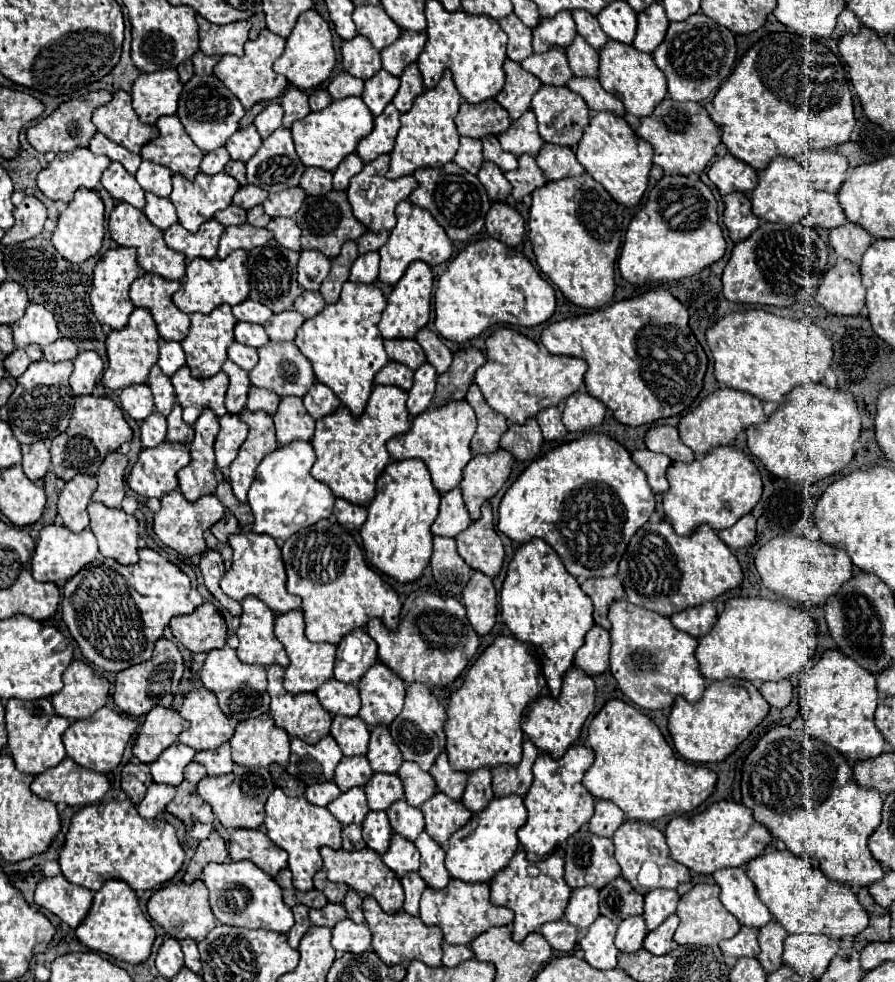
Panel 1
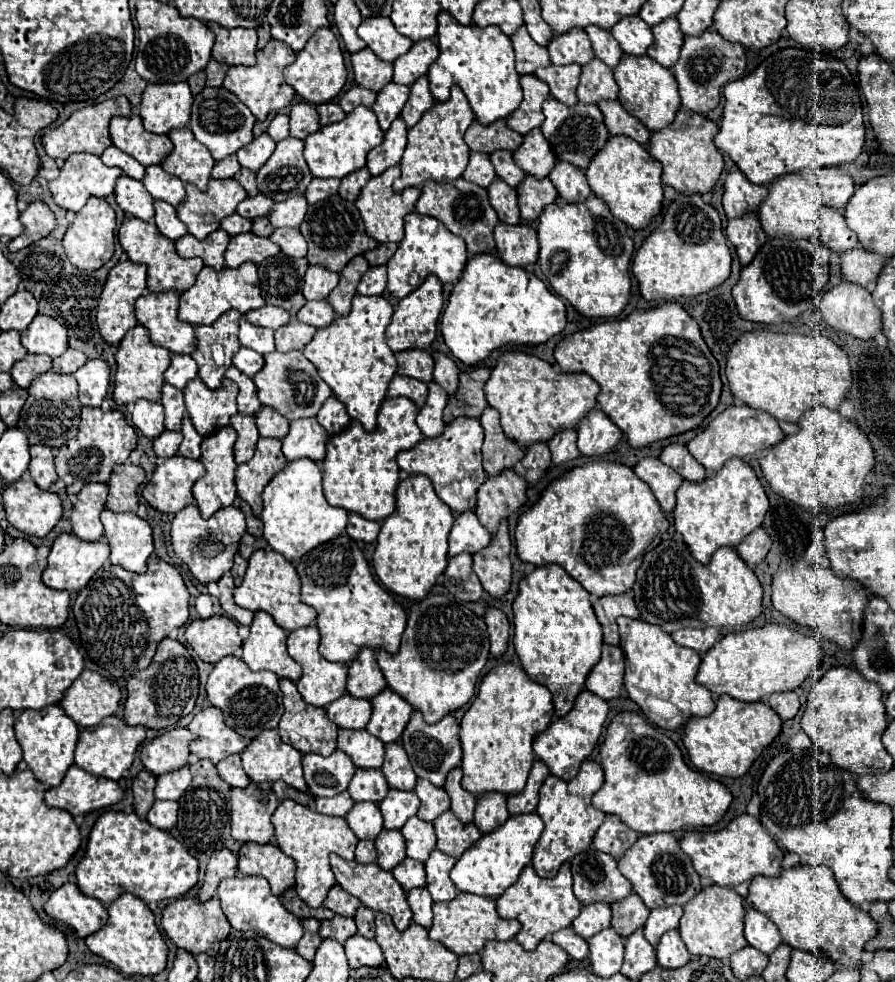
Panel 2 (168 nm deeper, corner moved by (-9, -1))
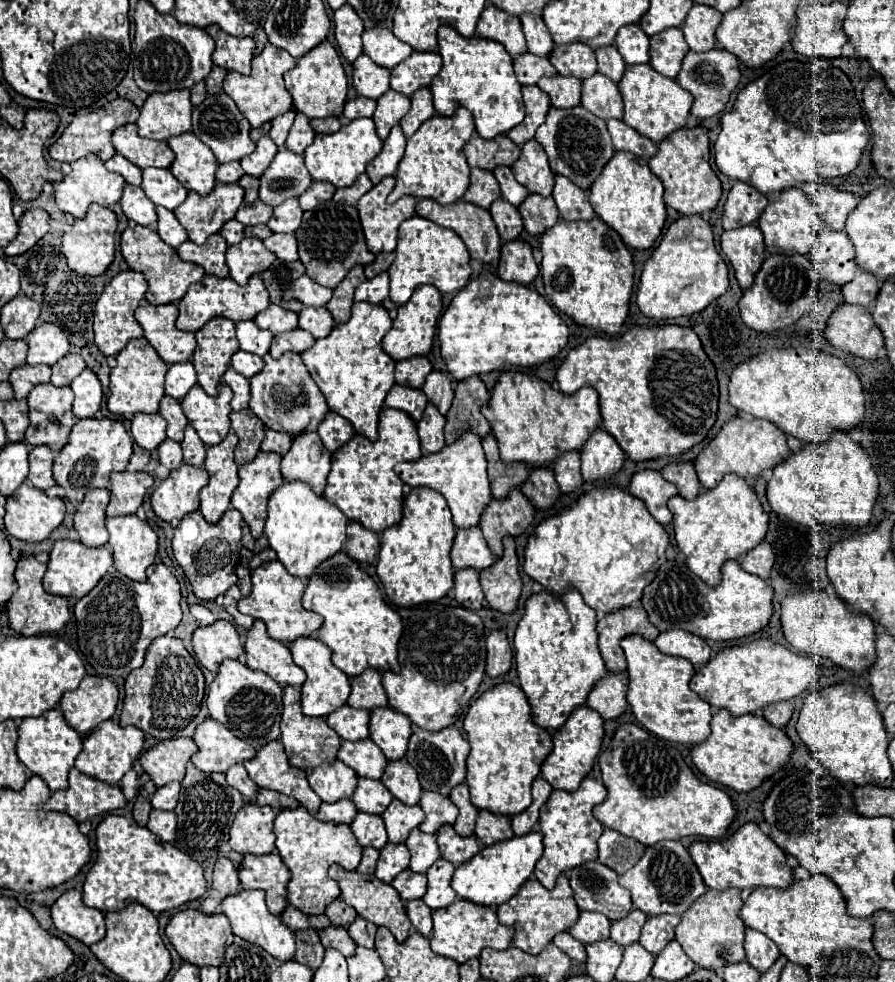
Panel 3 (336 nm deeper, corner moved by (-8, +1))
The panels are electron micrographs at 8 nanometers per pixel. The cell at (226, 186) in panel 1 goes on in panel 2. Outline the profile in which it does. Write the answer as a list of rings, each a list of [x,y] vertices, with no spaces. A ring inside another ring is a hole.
[[[210,179],[208,191],[204,193],[194,185],[186,185],[186,197],[176,207],[176,213],[188,227],[188,233],[202,241],[212,231],[220,229],[220,221],[232,215],[246,197],[248,193],[236,179]]]

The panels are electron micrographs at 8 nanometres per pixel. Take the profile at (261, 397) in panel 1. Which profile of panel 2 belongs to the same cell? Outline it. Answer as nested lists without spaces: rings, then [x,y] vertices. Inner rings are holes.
[[[270,407],[260,409],[260,413],[256,415],[256,423],[260,437],[272,437],[272,439],[284,439],[290,425],[278,411],[272,411]]]

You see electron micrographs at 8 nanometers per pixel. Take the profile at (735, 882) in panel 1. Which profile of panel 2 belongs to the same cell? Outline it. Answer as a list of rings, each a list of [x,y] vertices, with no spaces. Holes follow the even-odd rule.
[[[746,909],[744,925],[746,925],[744,927],[744,937],[746,937],[748,945],[756,947],[758,951],[762,951],[766,955],[770,955],[782,943],[778,927],[774,927],[774,923],[758,911]]]

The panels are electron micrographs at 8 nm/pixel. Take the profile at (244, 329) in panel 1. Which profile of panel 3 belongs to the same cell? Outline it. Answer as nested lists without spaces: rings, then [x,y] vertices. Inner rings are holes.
[[[239,321],[237,323],[237,341],[243,351],[263,357],[269,351],[271,339],[273,339],[273,333],[259,329],[253,321]]]

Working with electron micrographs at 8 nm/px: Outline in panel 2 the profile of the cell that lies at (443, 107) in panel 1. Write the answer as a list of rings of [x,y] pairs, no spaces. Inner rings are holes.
[[[452,87],[452,95],[444,103],[436,103],[424,117],[408,131],[408,145],[400,161],[402,175],[394,181],[394,191],[402,193],[406,187],[422,187],[424,181],[432,179],[438,183],[450,183],[462,177],[470,149],[464,143],[464,133],[474,121],[474,113],[470,111],[468,99],[462,95],[460,87]]]

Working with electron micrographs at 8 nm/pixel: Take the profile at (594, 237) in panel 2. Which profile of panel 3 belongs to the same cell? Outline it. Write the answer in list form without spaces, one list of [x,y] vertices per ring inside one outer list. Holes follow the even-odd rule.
[[[599,217],[593,221],[559,221],[541,235],[541,275],[551,303],[575,323],[617,335],[629,313],[633,257],[621,235]]]

